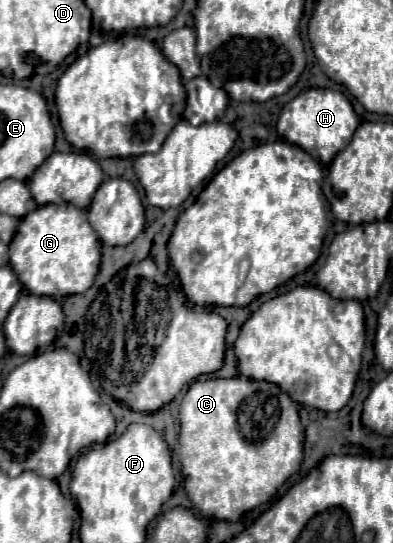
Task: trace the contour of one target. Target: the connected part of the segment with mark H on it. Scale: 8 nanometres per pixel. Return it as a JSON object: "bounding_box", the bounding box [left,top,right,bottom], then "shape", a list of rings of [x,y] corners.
{"bounding_box":[276,88,360,164],"shape":[[[310,88],[284,104],[276,128],[286,142],[300,146],[322,164],[330,164],[332,158],[350,142],[358,124],[360,118],[356,116],[350,100],[342,92],[330,88]]]}

